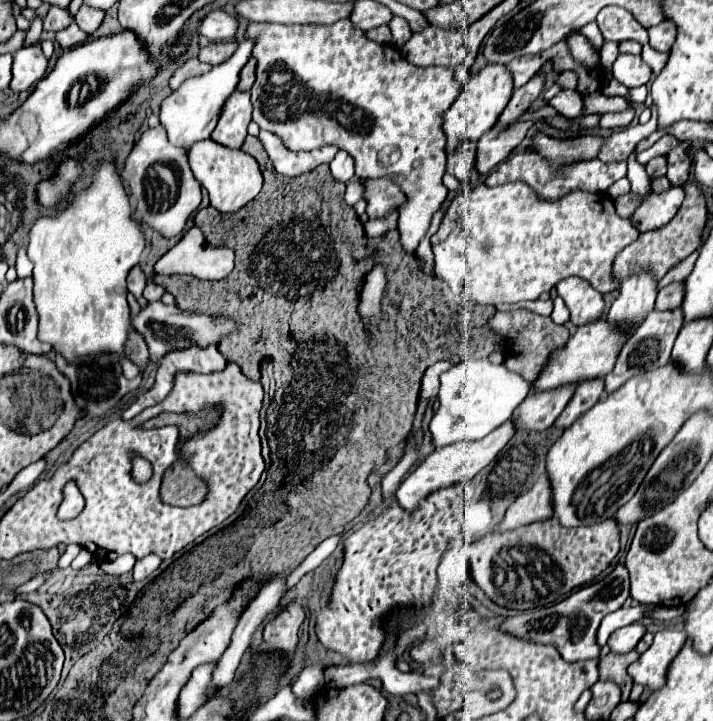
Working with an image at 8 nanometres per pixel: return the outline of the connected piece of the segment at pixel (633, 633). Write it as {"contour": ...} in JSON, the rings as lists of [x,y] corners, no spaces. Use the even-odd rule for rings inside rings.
{"contour":[[[641,623],[625,625],[625,627],[617,629],[617,631],[609,637],[607,645],[609,645],[609,649],[611,649],[613,653],[629,653],[631,649],[635,649],[635,645],[637,645],[639,639],[645,635],[645,631],[647,631],[647,629],[645,629]]]}

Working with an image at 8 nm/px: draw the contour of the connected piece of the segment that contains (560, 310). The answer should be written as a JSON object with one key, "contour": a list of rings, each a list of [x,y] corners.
{"contour":[[[555,297],[555,309],[553,309],[553,313],[551,313],[551,319],[553,319],[555,323],[559,323],[559,325],[563,325],[563,323],[569,321],[569,311],[567,311],[567,305],[563,303],[561,297]]]}

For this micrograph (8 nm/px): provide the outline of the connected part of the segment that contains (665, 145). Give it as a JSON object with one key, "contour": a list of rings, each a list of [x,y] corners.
{"contour":[[[663,135],[655,145],[651,145],[647,151],[643,151],[643,153],[639,153],[637,155],[637,161],[641,163],[641,165],[645,165],[649,159],[653,159],[653,157],[657,157],[657,155],[667,155],[671,149],[675,149],[679,145],[679,139],[675,139],[673,135]]]}

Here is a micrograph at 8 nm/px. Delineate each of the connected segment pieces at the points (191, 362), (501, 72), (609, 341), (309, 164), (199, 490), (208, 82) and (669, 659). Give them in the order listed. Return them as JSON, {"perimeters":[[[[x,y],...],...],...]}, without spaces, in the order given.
{"perimeters":[[[[191,347],[187,351],[173,351],[171,355],[163,357],[159,361],[159,369],[157,369],[157,379],[155,385],[143,393],[129,409],[125,409],[123,419],[129,421],[135,415],[139,415],[143,409],[161,403],[161,397],[167,397],[175,385],[175,377],[177,373],[217,373],[223,371],[227,367],[225,357],[219,353],[217,347]]],[[[485,65],[479,73],[473,73],[471,79],[465,83],[465,89],[461,91],[461,95],[453,101],[453,105],[443,115],[445,119],[443,131],[447,135],[445,151],[455,153],[467,141],[479,141],[487,131],[491,131],[497,117],[507,107],[511,93],[513,93],[513,79],[503,65]]],[[[601,319],[601,323],[591,323],[591,325],[579,327],[565,345],[551,351],[551,355],[543,363],[539,377],[531,383],[531,389],[537,393],[543,393],[543,391],[553,391],[553,389],[559,389],[565,385],[577,387],[583,381],[605,377],[613,369],[615,359],[625,341],[627,341],[627,335],[609,327],[609,323],[605,319]]],[[[261,131],[259,139],[265,145],[273,161],[273,167],[281,171],[281,175],[289,175],[289,177],[313,171],[321,163],[329,163],[339,151],[335,145],[325,145],[315,151],[289,151],[283,139],[279,139],[275,133],[269,133],[269,131]]],[[[175,463],[175,467],[167,471],[161,483],[161,499],[169,505],[201,503],[205,493],[205,483],[197,475],[193,475],[193,471],[183,463]]],[[[241,41],[239,49],[233,53],[231,59],[227,59],[225,63],[215,65],[209,73],[205,75],[197,75],[187,79],[185,83],[181,83],[181,87],[177,91],[173,91],[163,103],[161,103],[161,125],[167,131],[167,137],[173,145],[179,145],[183,149],[189,149],[193,143],[211,137],[221,107],[227,101],[227,97],[235,91],[237,81],[239,81],[239,71],[243,69],[243,65],[247,63],[249,55],[251,55],[253,43],[251,41]]],[[[663,629],[655,633],[651,647],[629,665],[631,679],[653,691],[661,689],[667,681],[667,669],[671,667],[675,655],[679,655],[683,645],[685,645],[683,631]]]]}

